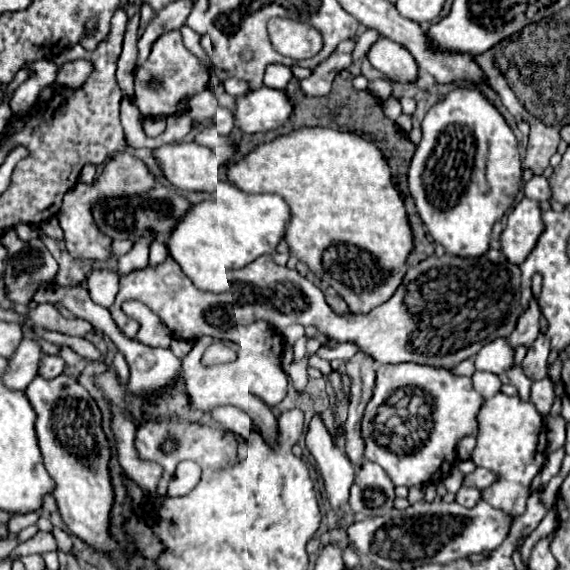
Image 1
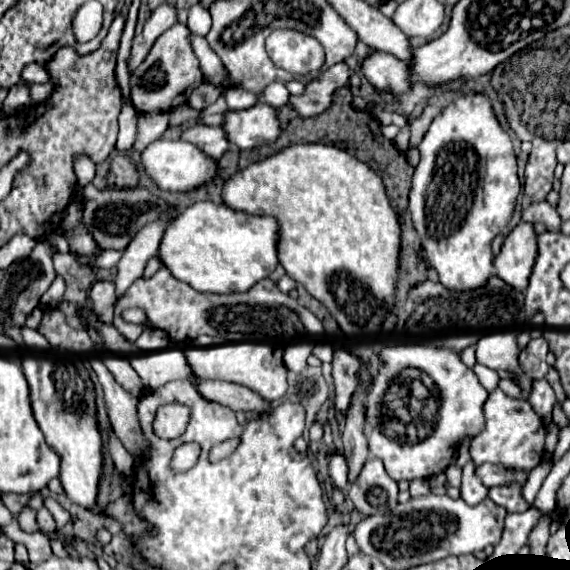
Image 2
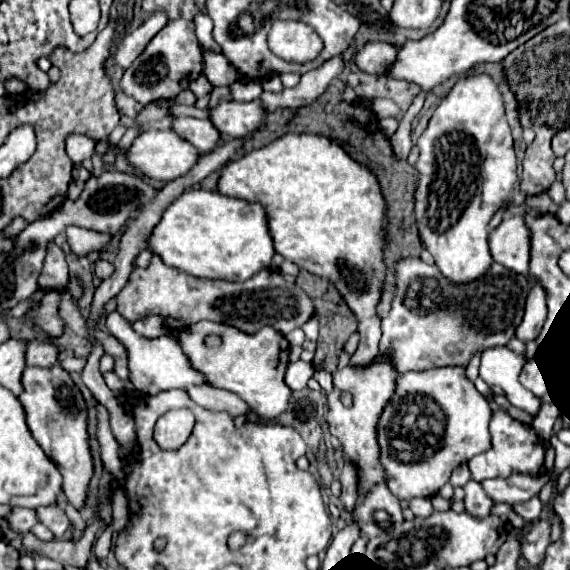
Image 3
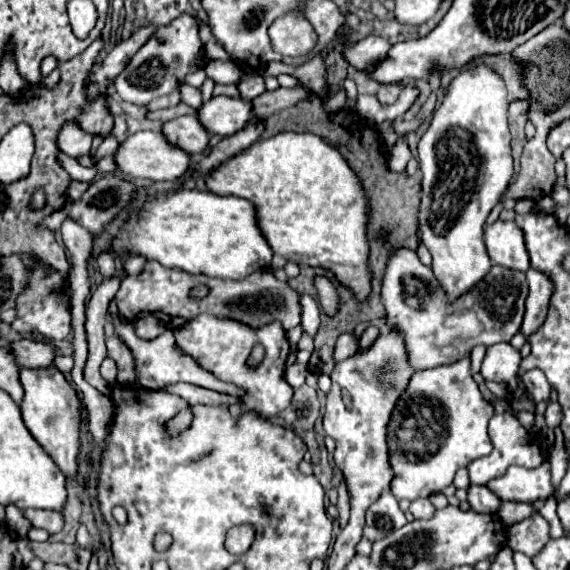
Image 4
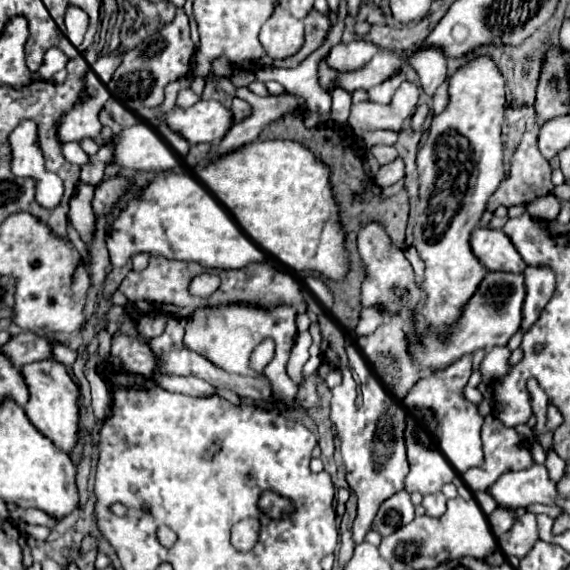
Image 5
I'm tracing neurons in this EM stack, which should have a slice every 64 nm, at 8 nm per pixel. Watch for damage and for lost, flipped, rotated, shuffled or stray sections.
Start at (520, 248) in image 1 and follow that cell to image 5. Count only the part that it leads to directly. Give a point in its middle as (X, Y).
(490, 246)

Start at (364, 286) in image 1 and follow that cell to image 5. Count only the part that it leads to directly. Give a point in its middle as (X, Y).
(284, 210)

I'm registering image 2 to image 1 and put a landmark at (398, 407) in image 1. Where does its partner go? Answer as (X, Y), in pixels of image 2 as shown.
(399, 393)

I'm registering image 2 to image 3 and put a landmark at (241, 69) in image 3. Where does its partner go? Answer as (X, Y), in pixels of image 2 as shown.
(241, 74)

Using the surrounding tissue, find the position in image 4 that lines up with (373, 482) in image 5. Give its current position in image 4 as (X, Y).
(363, 490)

